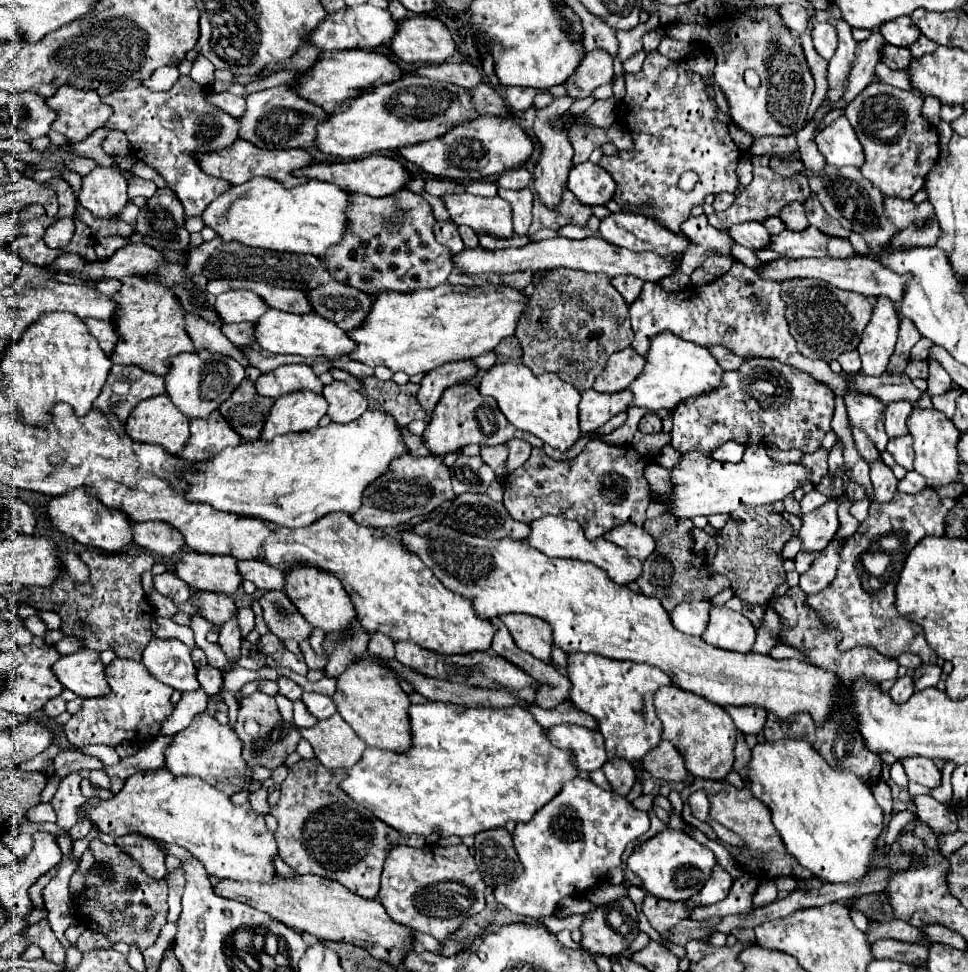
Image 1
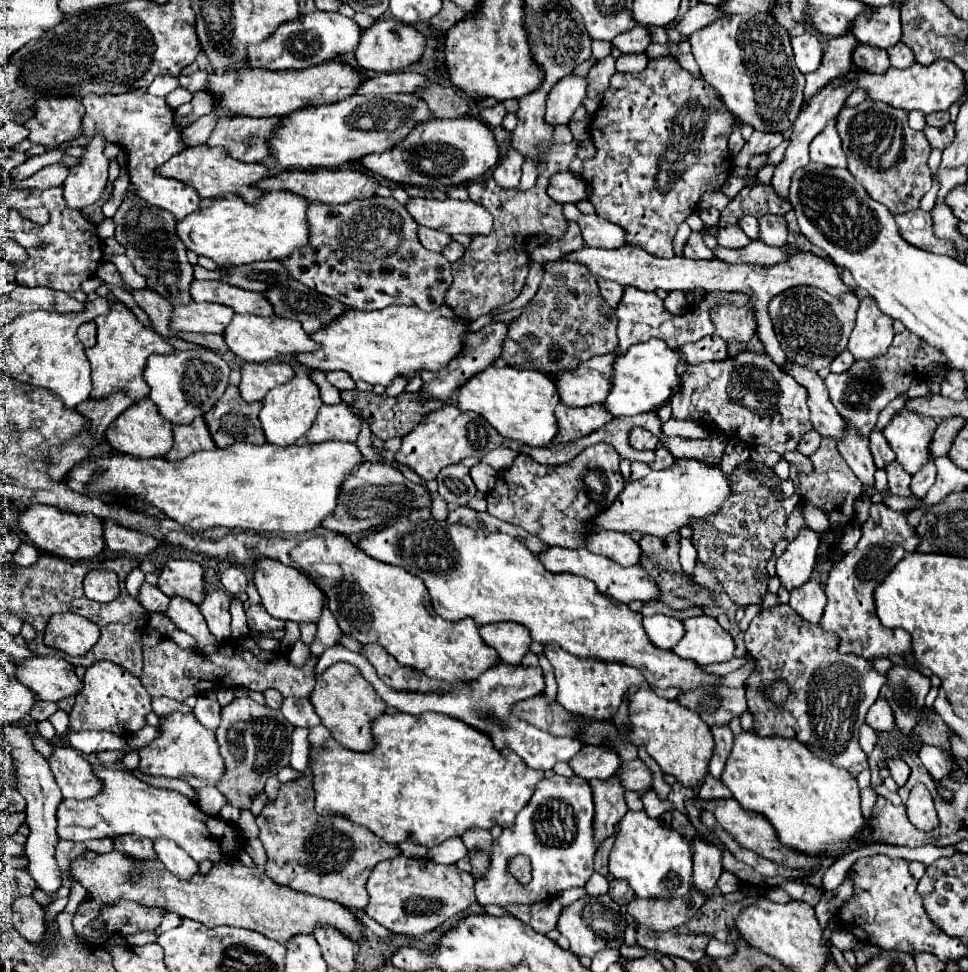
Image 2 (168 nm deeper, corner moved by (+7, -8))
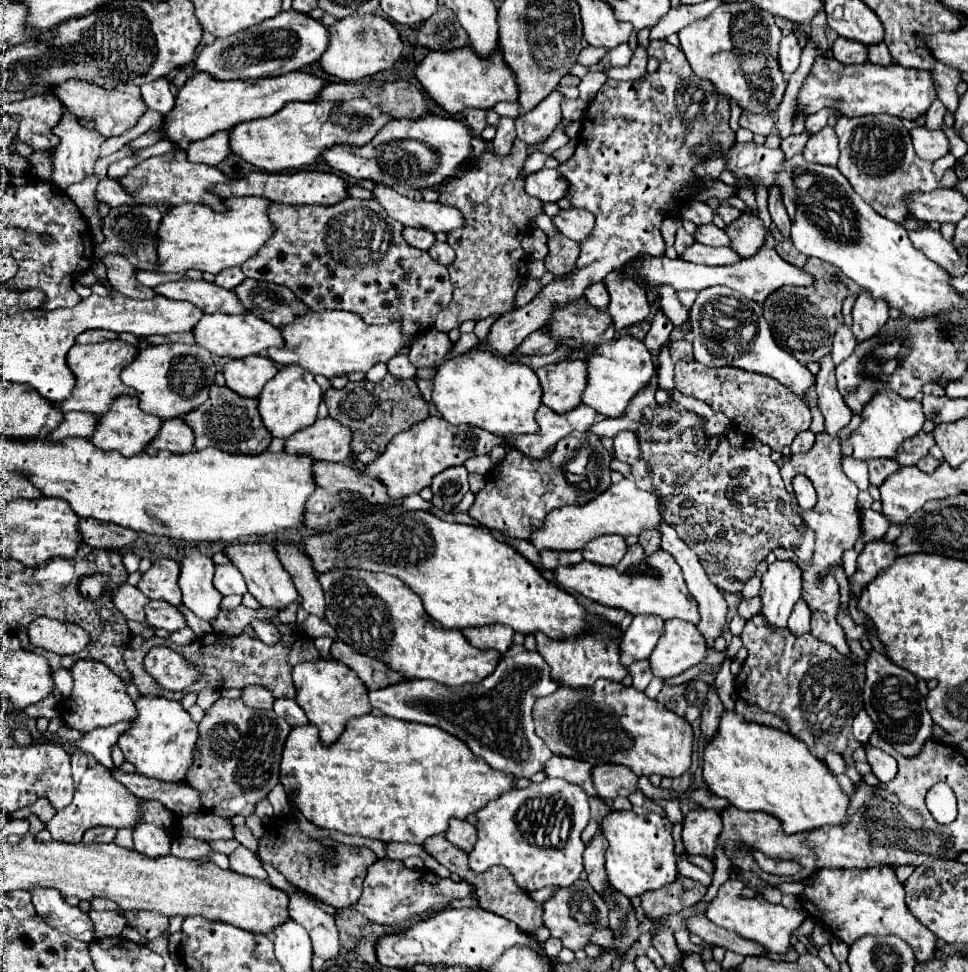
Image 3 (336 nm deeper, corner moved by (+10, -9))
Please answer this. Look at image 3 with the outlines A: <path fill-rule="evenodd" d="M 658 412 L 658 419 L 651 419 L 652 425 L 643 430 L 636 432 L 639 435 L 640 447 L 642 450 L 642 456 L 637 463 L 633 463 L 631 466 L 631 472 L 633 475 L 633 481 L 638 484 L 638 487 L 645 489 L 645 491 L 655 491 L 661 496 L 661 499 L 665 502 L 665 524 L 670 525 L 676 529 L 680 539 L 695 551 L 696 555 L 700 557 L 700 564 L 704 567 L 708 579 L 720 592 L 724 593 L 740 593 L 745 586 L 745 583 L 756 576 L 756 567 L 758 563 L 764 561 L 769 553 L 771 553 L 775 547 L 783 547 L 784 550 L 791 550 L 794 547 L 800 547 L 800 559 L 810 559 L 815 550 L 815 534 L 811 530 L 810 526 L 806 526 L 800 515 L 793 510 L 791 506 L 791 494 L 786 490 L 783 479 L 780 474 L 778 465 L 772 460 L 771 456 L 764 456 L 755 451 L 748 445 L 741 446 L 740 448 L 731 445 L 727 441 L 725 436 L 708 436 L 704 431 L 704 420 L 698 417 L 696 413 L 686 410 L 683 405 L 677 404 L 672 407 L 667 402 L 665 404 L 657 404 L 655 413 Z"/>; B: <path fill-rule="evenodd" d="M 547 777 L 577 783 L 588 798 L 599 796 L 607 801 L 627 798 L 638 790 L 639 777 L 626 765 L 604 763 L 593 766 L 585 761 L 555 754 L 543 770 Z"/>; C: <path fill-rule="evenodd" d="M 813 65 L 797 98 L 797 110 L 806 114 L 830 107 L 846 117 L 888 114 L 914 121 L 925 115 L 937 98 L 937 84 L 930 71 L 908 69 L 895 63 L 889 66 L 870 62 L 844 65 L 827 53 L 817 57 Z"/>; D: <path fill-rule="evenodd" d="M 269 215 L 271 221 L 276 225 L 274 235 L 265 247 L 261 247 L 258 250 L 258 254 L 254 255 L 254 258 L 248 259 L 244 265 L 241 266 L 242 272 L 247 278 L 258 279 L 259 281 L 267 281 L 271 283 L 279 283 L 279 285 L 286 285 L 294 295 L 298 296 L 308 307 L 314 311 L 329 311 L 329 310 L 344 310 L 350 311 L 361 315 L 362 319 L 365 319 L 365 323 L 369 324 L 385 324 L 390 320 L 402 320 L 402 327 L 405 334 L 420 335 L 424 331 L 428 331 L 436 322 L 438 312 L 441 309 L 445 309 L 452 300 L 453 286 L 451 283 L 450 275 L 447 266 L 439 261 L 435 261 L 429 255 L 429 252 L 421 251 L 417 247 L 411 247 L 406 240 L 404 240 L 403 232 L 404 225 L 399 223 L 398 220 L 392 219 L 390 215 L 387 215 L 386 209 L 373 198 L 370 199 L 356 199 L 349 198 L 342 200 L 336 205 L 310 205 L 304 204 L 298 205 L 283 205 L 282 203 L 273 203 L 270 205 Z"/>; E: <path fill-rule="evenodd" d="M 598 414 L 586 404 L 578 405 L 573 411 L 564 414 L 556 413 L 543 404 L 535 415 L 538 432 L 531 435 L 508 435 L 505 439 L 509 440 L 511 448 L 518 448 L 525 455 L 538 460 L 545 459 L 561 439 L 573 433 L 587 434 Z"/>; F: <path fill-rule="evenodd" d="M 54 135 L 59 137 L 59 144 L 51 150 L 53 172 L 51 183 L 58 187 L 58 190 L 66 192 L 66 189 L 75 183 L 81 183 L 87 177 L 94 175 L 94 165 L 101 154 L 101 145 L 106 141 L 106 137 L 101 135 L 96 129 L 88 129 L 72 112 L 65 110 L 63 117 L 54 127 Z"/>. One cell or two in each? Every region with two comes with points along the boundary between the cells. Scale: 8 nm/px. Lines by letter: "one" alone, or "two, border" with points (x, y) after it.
A: one
B: two, border (593, 766), (591, 768), (591, 779), (597, 795)
C: one
D: one
E: one
F: one

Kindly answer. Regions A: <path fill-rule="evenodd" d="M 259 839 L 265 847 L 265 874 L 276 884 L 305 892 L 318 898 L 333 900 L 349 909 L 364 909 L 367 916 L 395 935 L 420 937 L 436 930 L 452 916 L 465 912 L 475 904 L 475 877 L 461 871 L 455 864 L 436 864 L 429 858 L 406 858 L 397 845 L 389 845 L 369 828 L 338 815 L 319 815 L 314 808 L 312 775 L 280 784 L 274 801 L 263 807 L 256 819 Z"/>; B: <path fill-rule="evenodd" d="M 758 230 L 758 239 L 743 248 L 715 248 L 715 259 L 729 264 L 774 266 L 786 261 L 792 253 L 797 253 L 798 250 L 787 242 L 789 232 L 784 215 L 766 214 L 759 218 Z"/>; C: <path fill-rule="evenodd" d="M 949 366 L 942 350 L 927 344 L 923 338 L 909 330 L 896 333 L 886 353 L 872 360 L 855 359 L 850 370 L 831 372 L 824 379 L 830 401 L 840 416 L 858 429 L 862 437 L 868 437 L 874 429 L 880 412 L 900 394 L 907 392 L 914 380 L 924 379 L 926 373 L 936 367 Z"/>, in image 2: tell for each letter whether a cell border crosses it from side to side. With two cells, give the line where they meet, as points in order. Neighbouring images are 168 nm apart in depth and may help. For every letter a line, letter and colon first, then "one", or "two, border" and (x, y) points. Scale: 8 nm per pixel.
A: two, border (400, 855), (383, 859), (370, 872), (365, 882), (368, 900), (364, 909)
B: two, border (757, 239), (768, 245), (779, 246), (787, 244)
C: one

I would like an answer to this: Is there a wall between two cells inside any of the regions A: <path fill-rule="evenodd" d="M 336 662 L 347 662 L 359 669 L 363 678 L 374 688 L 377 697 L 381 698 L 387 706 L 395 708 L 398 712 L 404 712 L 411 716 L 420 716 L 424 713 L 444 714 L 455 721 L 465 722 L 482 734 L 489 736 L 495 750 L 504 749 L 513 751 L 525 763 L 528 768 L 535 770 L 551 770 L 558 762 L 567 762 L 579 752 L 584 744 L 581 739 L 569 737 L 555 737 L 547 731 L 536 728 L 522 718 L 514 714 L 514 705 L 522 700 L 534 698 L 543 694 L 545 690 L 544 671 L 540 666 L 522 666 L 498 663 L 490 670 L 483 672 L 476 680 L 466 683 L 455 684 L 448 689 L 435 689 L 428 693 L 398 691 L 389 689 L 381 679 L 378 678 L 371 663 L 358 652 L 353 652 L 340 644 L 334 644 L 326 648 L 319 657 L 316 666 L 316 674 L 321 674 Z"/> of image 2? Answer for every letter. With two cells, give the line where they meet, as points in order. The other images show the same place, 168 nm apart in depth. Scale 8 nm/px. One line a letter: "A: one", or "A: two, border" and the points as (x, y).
A: one

